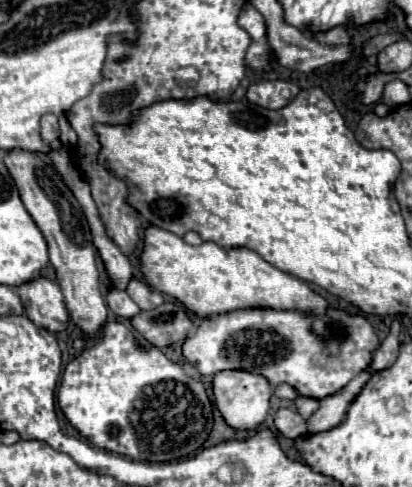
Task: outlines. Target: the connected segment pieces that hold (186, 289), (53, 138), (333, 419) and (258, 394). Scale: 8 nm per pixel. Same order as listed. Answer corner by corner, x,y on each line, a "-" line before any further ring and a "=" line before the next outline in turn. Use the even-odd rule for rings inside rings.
150,226
144,236
142,272
152,288
176,298
200,318
242,308
274,308
298,312
310,310
314,316
322,318
328,308
326,298
310,290
306,282
278,270
270,262
262,260
260,254
248,248
224,250
214,242
190,246
180,236
156,226
=
44,114
42,120
40,120
40,126
42,126
42,138
44,142
52,144
54,148
60,146
60,140
58,140
58,118
56,114
=
366,368
354,380
350,380
350,384
346,384
346,388
342,388
342,392
336,392
332,396
322,398
320,408
308,420
308,432
314,434
314,432
324,432
324,430
338,426
342,422
348,406
352,404
354,396
358,396
362,386
368,382
370,374
372,374
372,370
=
224,370
214,376
212,384
214,384
216,408
220,410
228,426
232,426
234,430
258,430
260,428
260,424
264,422
270,410
270,396
272,396
272,386
268,384
266,378
258,374
242,372
242,370

